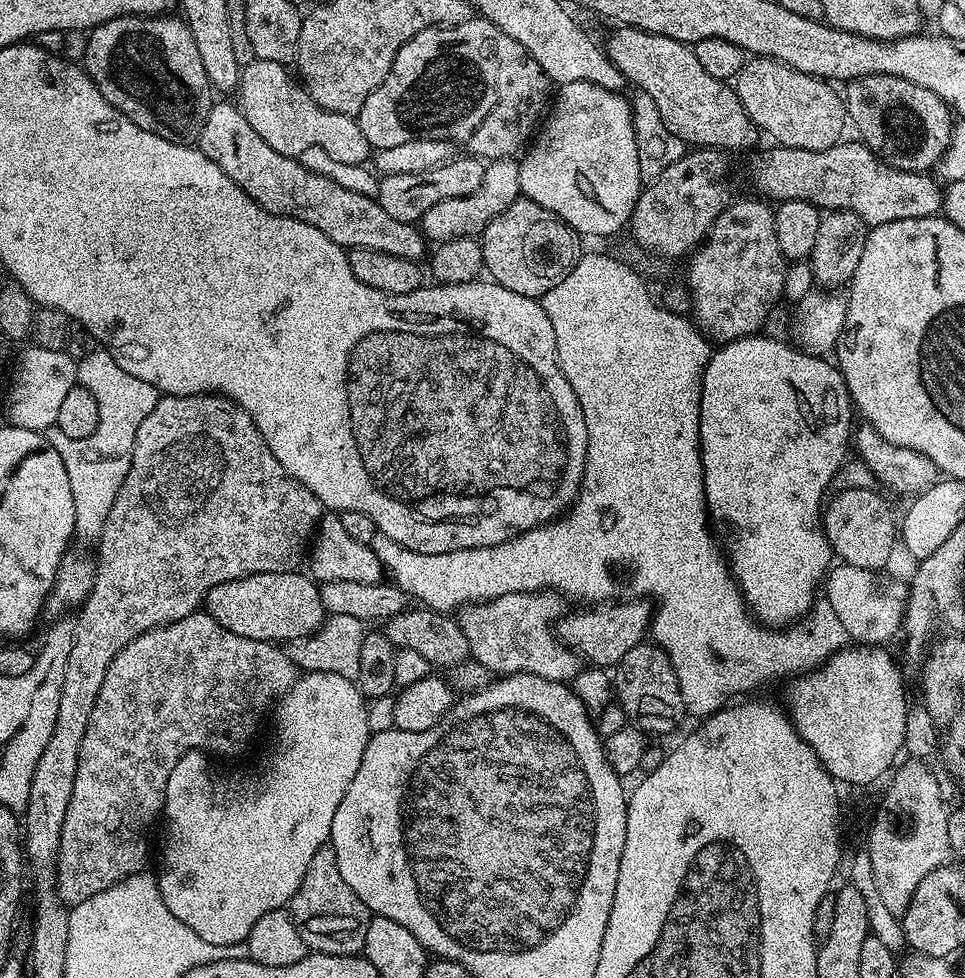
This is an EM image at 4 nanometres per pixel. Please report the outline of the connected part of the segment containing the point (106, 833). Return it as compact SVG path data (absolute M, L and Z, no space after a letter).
M203 610L191 612L173 624L166 624L163 628L155 628L130 642L130 646L122 649L110 662L106 670L106 678L102 678L102 690L98 690L98 698L94 702L94 710L90 714L90 722L82 738L78 750L77 772L74 774L73 789L70 791L69 806L66 807L65 821L62 822L61 842L57 848L55 859L56 892L68 906L75 906L86 902L94 894L106 890L111 884L117 884L127 876L135 876L145 871L144 863L148 860L148 831L155 820L159 821L164 807L164 787L168 781L168 771L176 765L176 761L185 752L201 751L205 754L217 752L220 756L236 756L243 750L244 744L252 740L260 719L294 686L298 669L292 659L281 647L267 640L251 640L242 638L238 634L230 634L213 616Z

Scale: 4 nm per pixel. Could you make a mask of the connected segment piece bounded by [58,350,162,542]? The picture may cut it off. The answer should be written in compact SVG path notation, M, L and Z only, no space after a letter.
M93 350L77 359L76 382L79 387L85 388L94 396L94 402L98 404L98 426L94 426L94 434L86 438L86 444L71 440L60 435L60 448L58 454L66 466L66 474L70 474L70 490L74 494L74 514L76 515L76 531L74 533L77 541L92 542L92 532L102 530L106 526L106 518L110 514L110 506L114 506L114 498L130 470L130 462L134 454L134 438L138 438L138 426L154 410L159 402L161 393L150 382L142 382L142 378L134 378L127 370L122 370L118 362L110 353L103 350Z

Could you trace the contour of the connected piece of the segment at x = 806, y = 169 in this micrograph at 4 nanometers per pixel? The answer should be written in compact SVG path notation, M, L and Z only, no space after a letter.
M863 142L848 143L835 144L830 150L768 146L772 148L752 160L752 184L765 201L801 200L824 212L846 210L861 216L869 226L902 222L902 218L926 218L941 211L942 188L931 175L898 170Z

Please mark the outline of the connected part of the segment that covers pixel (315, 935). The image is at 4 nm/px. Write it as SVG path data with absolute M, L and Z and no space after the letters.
M327 847L320 848L314 858L310 858L310 866L306 870L306 878L302 878L302 886L290 901L292 921L302 934L302 942L312 952L325 952L331 956L354 956L363 953L364 939L373 913L346 886L346 878L342 878L342 870L338 870L335 852Z

